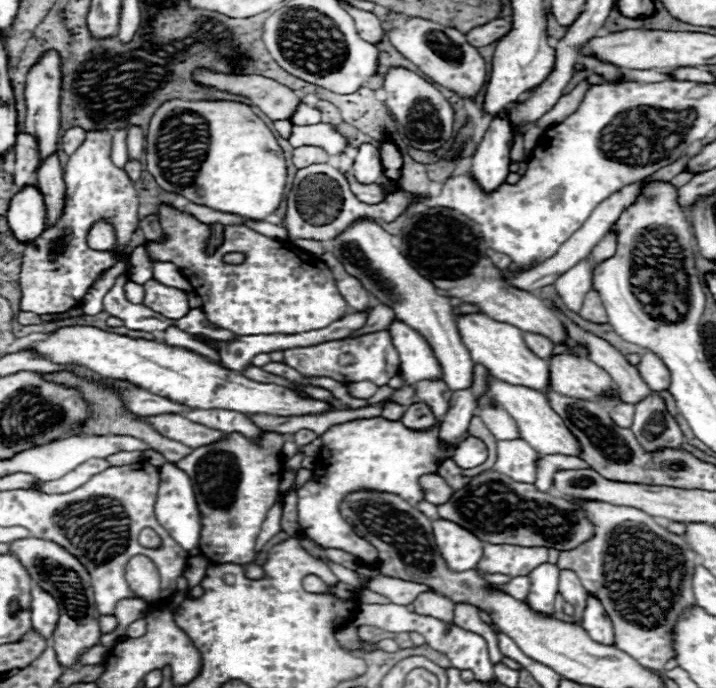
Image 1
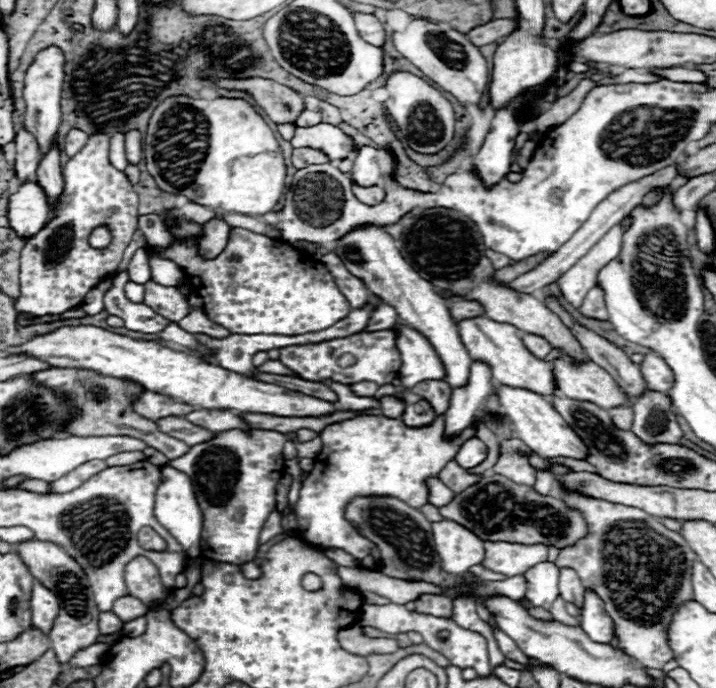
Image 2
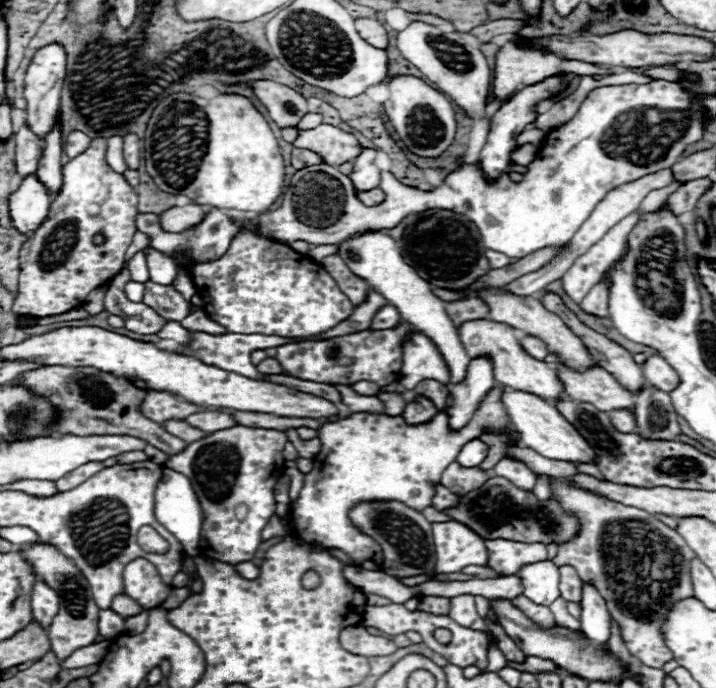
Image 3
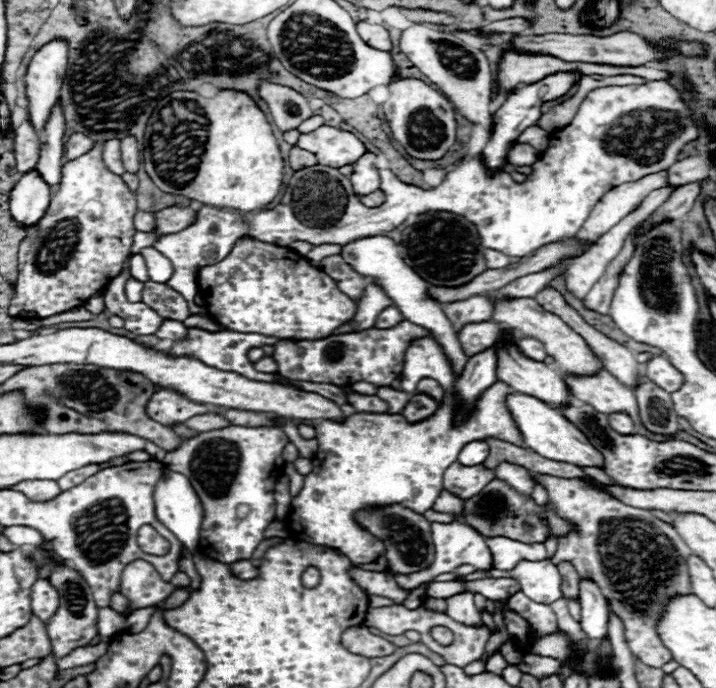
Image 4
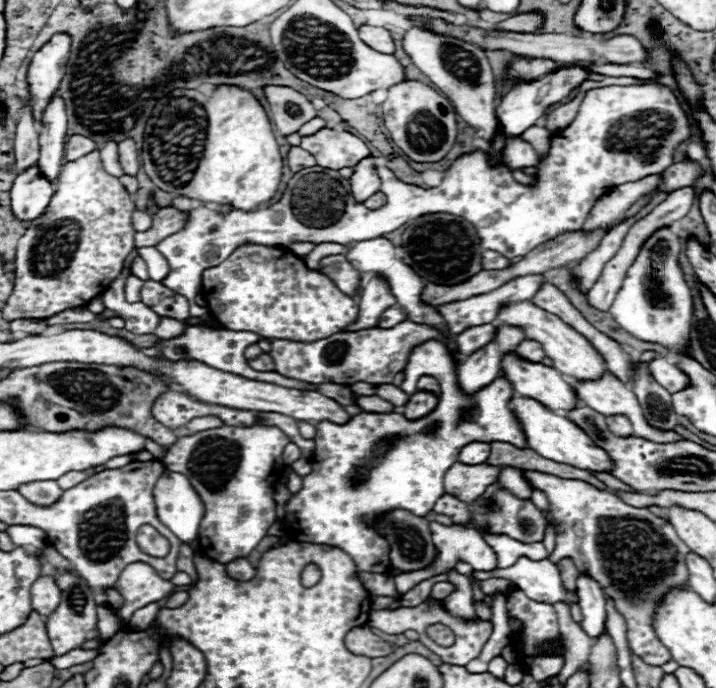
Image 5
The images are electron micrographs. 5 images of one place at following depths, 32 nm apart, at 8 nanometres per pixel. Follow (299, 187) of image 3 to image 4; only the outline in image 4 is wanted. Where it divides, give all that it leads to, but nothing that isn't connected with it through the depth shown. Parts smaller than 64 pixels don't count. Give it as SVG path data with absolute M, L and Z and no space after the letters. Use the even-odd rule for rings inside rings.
M654 80L648 84L640 84L640 86L630 84L630 86L596 88L596 90L588 92L588 96L580 104L580 110L574 116L574 120L566 128L554 130L550 134L548 150L532 166L532 178L528 178L526 182L522 182L522 184L514 182L506 170L488 172L488 168L484 166L482 154L478 154L472 160L466 160L466 158L458 160L454 170L450 170L446 174L444 182L432 190L422 190L418 186L404 184L390 170L382 170L380 178L382 178L382 190L384 190L386 200L380 208L366 208L360 200L356 200L350 180L336 170L344 164L354 164L362 154L366 154L366 146L350 132L344 132L344 130L338 130L332 126L322 126L316 132L300 134L300 140L296 144L300 148L308 148L310 152L314 152L322 166L316 164L312 168L298 170L292 176L292 180L288 182L282 202L278 204L278 210L272 208L272 210L256 212L254 216L240 216L236 212L224 212L218 208L202 206L196 212L194 224L190 224L182 232L162 236L154 244L154 248L158 252L162 252L174 266L174 272L166 284L172 290L180 292L188 300L190 306L194 304L194 296L198 294L198 282L196 282L198 268L224 260L224 256L228 256L230 250L234 248L236 240L240 240L244 236L250 236L254 240L268 242L268 244L278 244L278 246L290 246L296 240L310 242L310 244L348 244L352 240L390 232L390 230L398 228L404 220L408 220L410 216L418 216L424 212L452 212L458 216L466 216L472 224L476 224L478 234L484 242L482 244L484 248L502 252L510 258L522 258L544 244L556 242L566 236L574 236L582 228L582 224L588 218L594 204L608 190L612 190L614 186L620 186L624 182L634 182L648 174L668 170L676 162L680 148L686 142L696 140L696 138L698 138L696 116L686 106L686 102L680 98L680 92L674 86L670 86L668 82Z

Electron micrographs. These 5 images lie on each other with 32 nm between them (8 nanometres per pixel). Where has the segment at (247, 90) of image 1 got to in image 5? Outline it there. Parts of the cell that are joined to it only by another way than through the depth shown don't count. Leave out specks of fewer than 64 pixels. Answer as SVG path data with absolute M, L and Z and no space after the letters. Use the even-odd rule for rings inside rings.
M268 86L264 88L264 94L268 98L270 112L274 114L274 124L282 136L298 132L302 124L318 116L310 100L292 88Z

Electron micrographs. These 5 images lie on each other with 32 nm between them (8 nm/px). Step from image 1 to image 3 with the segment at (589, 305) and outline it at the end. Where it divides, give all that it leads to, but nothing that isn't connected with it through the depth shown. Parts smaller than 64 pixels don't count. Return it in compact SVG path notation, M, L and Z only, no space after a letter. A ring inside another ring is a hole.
M600 280L582 300L582 310L596 314L596 316L608 316L608 282Z

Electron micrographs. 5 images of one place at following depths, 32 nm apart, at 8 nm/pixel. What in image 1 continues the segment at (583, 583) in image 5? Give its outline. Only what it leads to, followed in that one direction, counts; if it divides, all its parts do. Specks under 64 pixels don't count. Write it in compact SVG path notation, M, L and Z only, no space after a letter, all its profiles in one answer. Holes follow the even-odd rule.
M588 594L586 600L586 608L582 614L582 622L580 626L588 632L588 636L592 640L596 640L598 644L606 644L612 646L614 644L614 630L612 630L612 620L606 616L602 602L596 596Z

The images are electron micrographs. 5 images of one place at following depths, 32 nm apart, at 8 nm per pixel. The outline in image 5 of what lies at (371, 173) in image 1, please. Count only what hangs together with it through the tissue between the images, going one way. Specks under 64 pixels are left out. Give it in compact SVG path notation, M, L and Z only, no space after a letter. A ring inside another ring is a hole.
M374 156L364 158L356 166L356 170L354 170L352 178L350 178L350 188L352 188L352 196L356 198L356 202L364 202L372 194L380 192L380 178L376 174Z

